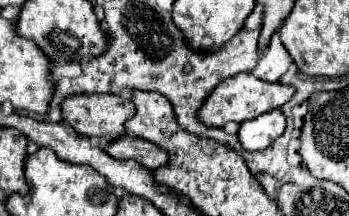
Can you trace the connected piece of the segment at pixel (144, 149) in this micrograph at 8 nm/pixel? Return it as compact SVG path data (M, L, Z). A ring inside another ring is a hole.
M122 136L114 142L110 142L106 152L110 156L114 156L116 160L130 160L132 158L150 170L156 170L156 168L162 168L168 164L166 150L162 150L142 138L134 138L134 136Z

